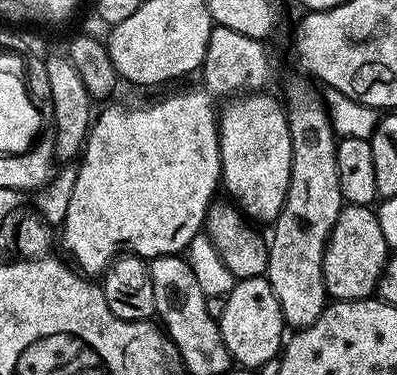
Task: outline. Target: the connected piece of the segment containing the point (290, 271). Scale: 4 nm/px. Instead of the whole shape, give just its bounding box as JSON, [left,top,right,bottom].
[266,76,346,330]

